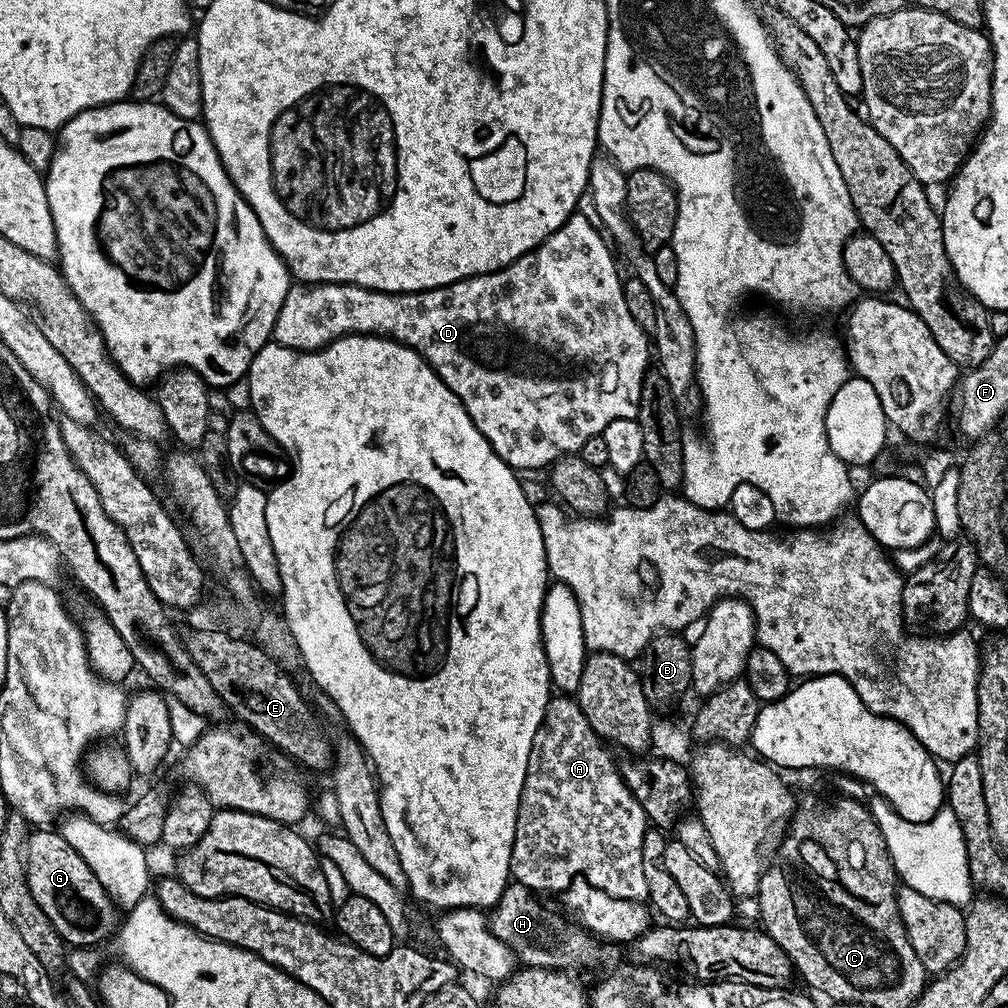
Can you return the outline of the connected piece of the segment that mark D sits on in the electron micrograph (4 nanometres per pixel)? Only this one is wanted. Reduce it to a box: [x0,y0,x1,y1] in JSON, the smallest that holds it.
[272,210,650,469]

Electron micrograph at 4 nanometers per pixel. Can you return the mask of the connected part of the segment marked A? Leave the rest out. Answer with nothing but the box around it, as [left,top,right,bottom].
[510,694,650,901]

